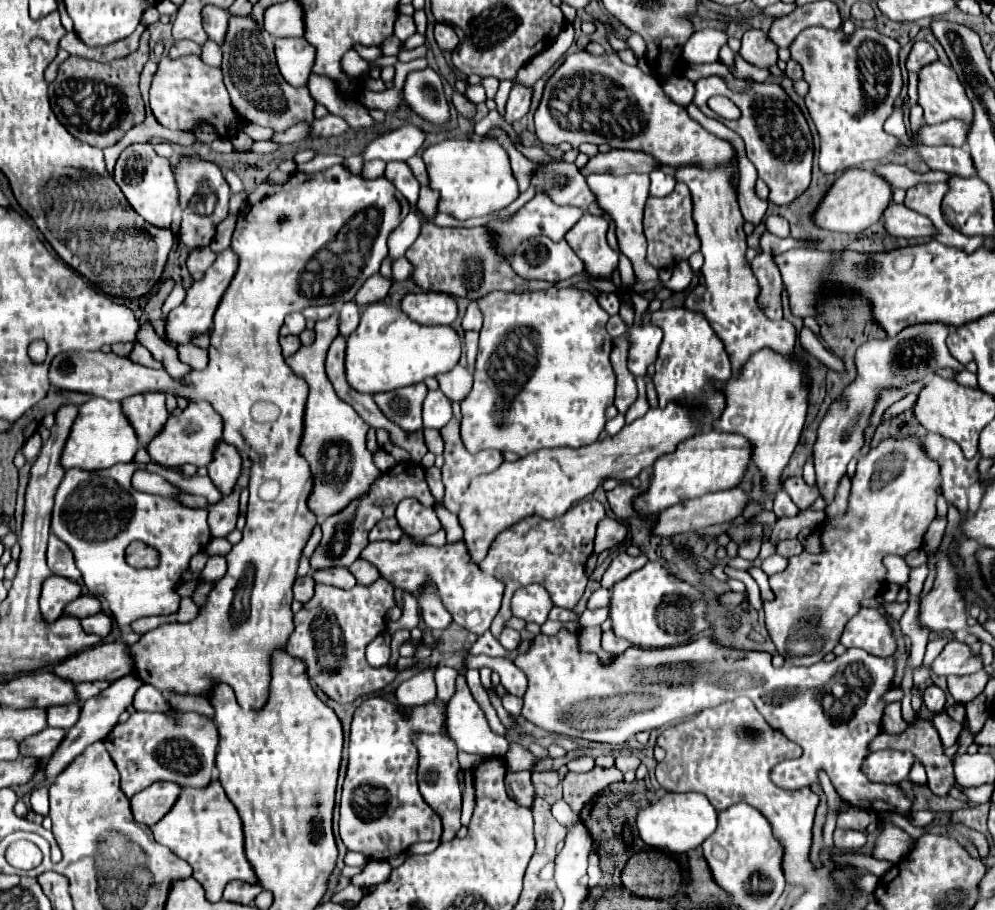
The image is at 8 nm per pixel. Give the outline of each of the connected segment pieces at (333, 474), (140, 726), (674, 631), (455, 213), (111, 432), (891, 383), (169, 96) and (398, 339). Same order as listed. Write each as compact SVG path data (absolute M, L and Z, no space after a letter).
M332 313L328 319L318 321L314 325L316 341L308 347L300 347L294 355L286 357L286 365L310 387L304 411L304 431L298 451L308 461L312 471L312 493L308 497L308 507L318 519L336 515L352 501L368 495L374 481L382 475L382 471L374 465L372 453L366 449L368 423L354 411L352 405L344 403L332 391L332 383L328 383L324 371L326 351L332 339L338 335L338 325L338 313Z
M136 711L126 723L118 723L104 743L118 767L120 787L126 797L136 795L156 781L174 781L182 783L182 787L206 787L214 779L218 731L210 717L194 711Z
M648 561L642 569L634 571L628 575L628 579L622 579L612 587L610 619L614 635L644 649L688 643L692 635L710 627L704 621L704 609L706 607L700 593L692 585L670 575L656 561Z
M448 139L430 145L422 153L422 159L426 163L432 187L440 191L438 211L456 219L482 217L492 211L500 211L520 195L518 183L510 169L508 155L496 141L478 143L466 139Z
M88 399L78 409L78 417L70 429L70 435L64 443L64 451L60 457L60 465L64 469L84 469L84 471L96 471L106 469L116 463L130 463L132 457L138 451L138 439L132 431L128 419L122 413L120 403L110 403L106 399Z
M942 323L918 325L900 331L900 335L882 341L868 341L856 351L856 367L858 377L846 387L844 395L832 403L828 415L822 419L818 429L818 439L814 445L814 469L816 469L816 487L820 497L830 505L836 499L838 485L846 475L846 465L854 455L858 455L860 447L864 445L864 429L868 425L870 413L876 403L876 393L882 387L902 387L910 381L922 381L932 377L932 373L940 367L952 367L962 371L964 365L956 363L946 347L950 327Z
M195 55L176 60L163 57L150 87L150 109L164 127L192 131L196 121L204 119L216 127L220 137L230 137L232 131L236 133L240 123L240 117L236 115L236 111L232 111L228 91L222 83L222 71L206 65Z
M368 305L358 329L346 339L346 381L358 393L384 393L450 371L460 359L460 339L450 327L422 327L410 321L400 307Z

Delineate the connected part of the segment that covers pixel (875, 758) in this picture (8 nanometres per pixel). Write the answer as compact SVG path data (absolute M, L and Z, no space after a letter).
M886 749L870 753L862 763L862 771L874 783L900 783L902 779L908 777L912 763L914 763L912 753Z

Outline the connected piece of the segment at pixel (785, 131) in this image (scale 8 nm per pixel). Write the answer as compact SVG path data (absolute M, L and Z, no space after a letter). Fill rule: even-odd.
M706 77L696 81L696 95L694 105L712 119L722 121L726 127L730 127L734 133L738 133L746 145L746 157L756 165L758 177L768 185L770 195L768 199L776 205L788 205L798 195L804 193L804 189L810 185L810 171L812 171L812 135L808 129L808 123L802 115L802 111L790 101L790 97L784 93L780 85L766 85L766 83L752 83L752 87L746 93L734 93L726 89L726 83L720 77ZM712 95L724 95L730 101L734 101L742 117L738 121L728 121L718 117L710 107L708 99Z

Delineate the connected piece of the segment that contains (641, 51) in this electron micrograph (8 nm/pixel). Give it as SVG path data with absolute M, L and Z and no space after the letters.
M632 34L627 40L628 47L637 57L644 57L646 52L646 43L638 34Z

